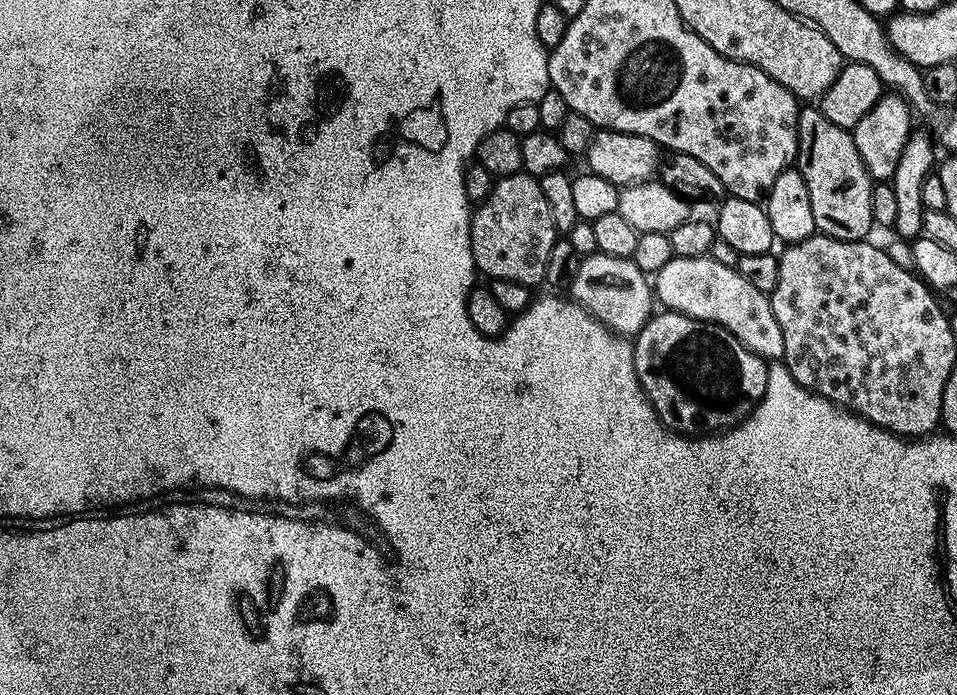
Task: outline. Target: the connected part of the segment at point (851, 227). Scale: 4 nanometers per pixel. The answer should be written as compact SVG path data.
M801 107L795 163L806 182L806 190L810 190L810 210L814 210L817 233L833 236L839 240L864 240L867 232L874 228L871 214L871 192L874 180L855 148L853 133L842 126L834 126L834 122L830 122L830 118L826 118L826 114L822 114L819 107Z

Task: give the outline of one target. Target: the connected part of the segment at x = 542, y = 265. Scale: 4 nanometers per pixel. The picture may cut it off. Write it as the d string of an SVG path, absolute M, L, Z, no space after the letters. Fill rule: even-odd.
M521 170L513 174L513 176L502 176L495 181L496 184L488 192L488 197L481 202L480 205L475 205L472 212L472 225L470 226L470 246L472 247L472 259L474 261L474 268L477 273L485 272L488 278L492 280L509 280L510 282L518 282L519 284L526 284L529 286L543 285L545 283L544 275L546 274L546 266L550 258L550 250L555 246L558 239L558 231L555 226L554 218L550 212L550 205L542 192L542 186L539 179L534 176L529 176L527 172Z

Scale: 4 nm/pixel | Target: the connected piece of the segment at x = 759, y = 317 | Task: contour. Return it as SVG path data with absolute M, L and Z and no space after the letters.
M673 256L666 266L654 276L654 296L665 309L681 312L712 324L721 324L730 334L737 336L751 352L757 352L769 362L776 362L784 355L782 330L774 318L769 293L754 290L735 268L722 266L711 256L682 258Z

